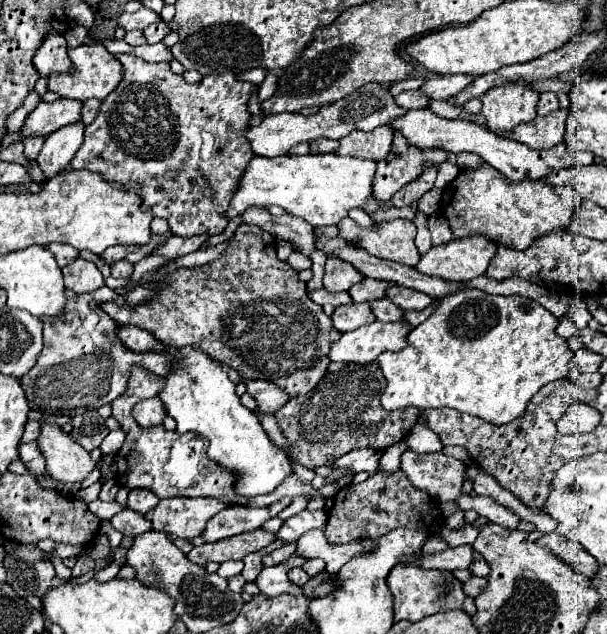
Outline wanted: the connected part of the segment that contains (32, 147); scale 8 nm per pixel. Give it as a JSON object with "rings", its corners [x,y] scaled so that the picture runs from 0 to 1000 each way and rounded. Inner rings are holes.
{"rings":[[[43,215],[36,224],[40,224],[40,243],[56,252],[72,227],[72,218],[69,215]]]}

